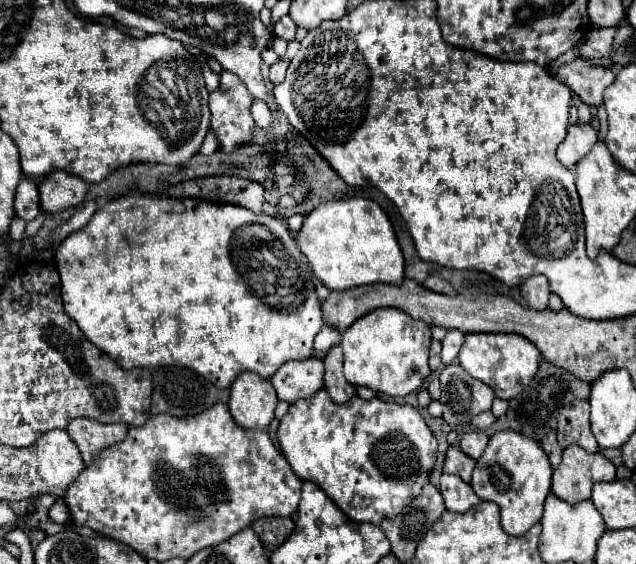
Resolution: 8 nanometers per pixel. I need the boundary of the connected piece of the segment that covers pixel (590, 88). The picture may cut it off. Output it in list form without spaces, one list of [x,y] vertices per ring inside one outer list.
[[[575,58],[573,62],[561,66],[555,76],[557,80],[565,82],[573,92],[577,92],[581,100],[589,106],[599,106],[603,102],[605,88],[615,80],[607,64],[605,68],[595,66],[585,58]]]

